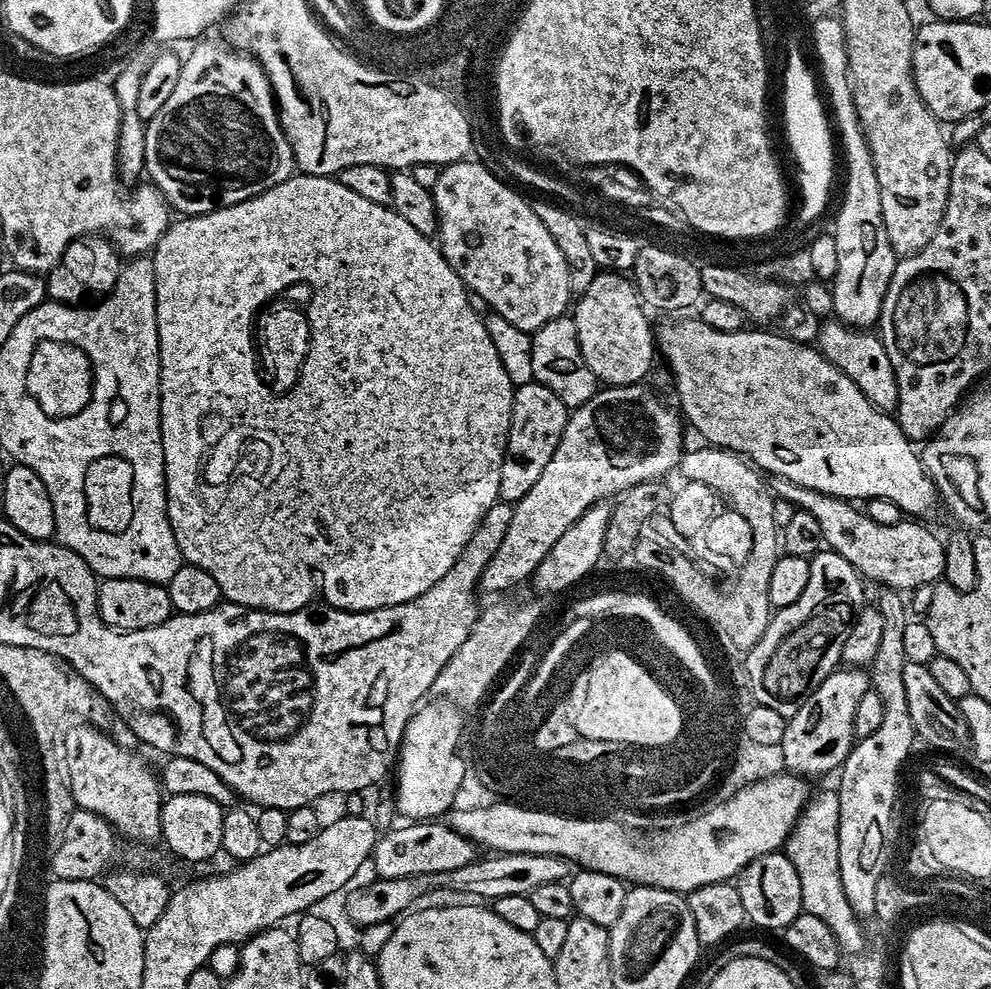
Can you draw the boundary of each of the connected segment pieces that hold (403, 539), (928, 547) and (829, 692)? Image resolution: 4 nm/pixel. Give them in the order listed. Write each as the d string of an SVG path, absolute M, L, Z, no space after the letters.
M297 174L297 175L295 175L295 176L293 176L293 177L292 177L292 179L291 179L291 180L287 180L287 181L286 181L286 182L282 182L282 186L274 186L274 190L270 190L270 191L269 191L269 192L267 192L267 193L266 193L266 194L262 194L262 195L261 195L261 196L259 196L259 197L258 197L258 198L254 198L254 199L253 199L253 200L251 200L251 201L250 201L250 202L242 202L242 203L241 203L241 204L239 204L239 205L238 205L238 206L230 206L230 207L229 207L229 208L223 208L223 209L222 209L222 210L218 210L218 211L217 211L217 212L215 212L215 213L214 213L214 214L206 214L206 215L205 215L205 216L189 216L189 217L187 217L187 218L182 218L182 219L179 219L179 220L178 220L178 221L177 221L177 222L176 222L176 223L175 223L175 224L174 224L174 225L173 225L173 226L172 226L172 228L170 228L170 229L169 229L169 231L168 231L168 233L167 233L167 235L165 235L165 236L164 236L164 238L163 238L163 240L162 240L162 242L161 242L161 243L160 243L160 245L159 245L159 247L157 247L157 248L156 248L156 250L155 250L155 253L154 253L154 263L155 263L155 265L156 265L156 289L157 289L157 290L158 290L158 338L159 338L159 339L160 339L160 413L161 413L161 414L162 414L162 442L163 442L163 443L164 443L164 461L165 461L165 462L166 462L166 478L167 478L167 479L168 479L168 517L169 517L169 518L170 518L170 522L171 522L171 523L172 523L172 529L173 529L173 530L174 530L174 538L175 538L175 539L176 539L176 541L177 541L177 542L178 542L178 546L179 546L179 547L180 547L180 552L181 552L181 553L182 553L182 554L183 554L183 556L184 556L184 558L185 558L185 561L187 561L187 563L188 563L188 564L189 564L189 565L191 565L191 567L194 567L194 568L201 568L201 569L202 569L202 570L206 570L206 574L210 574L210 578L214 578L214 582L218 582L218 586L219 586L219 587L220 587L220 589L221 589L221 590L222 590L222 594L223 594L223 595L224 595L224 600L225 600L225 601L227 601L227 603L230 603L230 604L240 604L240 605L241 605L241 606L242 606L242 607L244 607L244 608L258 608L258 609L260 609L260 611L262 611L262 612L303 612L303 611L305 611L305 609L307 609L307 608L308 608L308 607L309 607L309 605L311 605L311 604L308 604L308 603L310 603L310 602L311 602L311 600L312 600L312 599L314 599L314 598L315 598L315 596L316 596L316 595L318 595L318 594L319 594L319 592L320 592L320 591L324 591L324 596L325 596L325 598L326 598L326 599L328 599L328 600L329 600L329 602L330 602L330 603L332 603L332 604L329 604L329 605L331 605L331 607L332 607L332 608L333 608L333 609L336 609L336 610L339 610L339 611L342 611L342 612L377 612L377 611L378 611L378 610L382 610L382 609L383 609L383 608L393 608L393 607L394 607L394 606L402 606L402 605L403 605L403 604L405 604L405 603L406 603L406 602L414 602L414 601L415 601L415 600L417 600L417 599L418 599L418 598L422 598L422 596L423 596L423 595L424 595L424 594L426 594L426 593L427 593L427 592L428 592L428 591L430 591L430 590L431 590L431 588L433 588L433 587L434 587L434 586L438 586L438 585L439 585L439 584L444 584L444 583L445 583L445 581L447 581L447 579L446 579L446 578L447 578L447 576L448 576L448 575L450 575L450 574L451 574L451 572L452 572L452 571L454 571L454 570L455 570L455 568L456 568L456 563L458 563L458 562L459 562L459 560L460 560L460 559L462 559L462 558L463 558L463 556L464 556L464 551L466 551L466 550L467 550L467 548L468 548L468 547L470 547L470 546L471 546L471 544L472 544L472 539L474 539L474 538L475 538L475 539L477 539L477 536L478 536L478 533L479 533L479 531L480 531L480 526L481 526L481 524L483 524L483 523L485 523L485 521L487 521L487 520L488 520L488 519L489 519L489 517L488 517L488 515L490 515L490 514L491 514L491 512L492 512L492 507L494 507L494 506L495 506L495 504L497 504L497 505L499 505L499 504L500 504L500 503L501 503L501 498L500 498L500 490L501 490L501 488L503 488L503 487L504 487L504 462L505 462L505 460L507 460L507 459L508 459L508 438L509 438L509 436L511 436L511 434L512 434L512 411L513 411L513 410L514 410L514 398L515 398L515 397L516 397L516 388L515 388L515 387L513 387L513 384L512 384L512 382L511 382L511 380L510 380L510 377L509 377L509 375L508 375L508 374L507 374L507 372L506 372L506 367L504 367L504 365L503 365L503 364L502 364L502 359L501 359L501 358L499 358L499 354L498 354L498 352L497 352L497 351L496 351L496 350L495 350L495 348L494 348L494 341L493 341L493 339L492 339L492 338L490 338L490 334L489 334L489 333L488 333L488 332L487 332L487 326L486 326L486 324L485 324L485 317L484 317L484 316L483 316L483 315L481 315L481 316L479 316L479 314L478 314L478 313L476 313L476 312L475 312L475 310L474 310L474 309L472 309L472 304L473 304L473 305L474 305L474 300L473 300L473 297L472 297L472 296L471 296L471 295L470 295L470 293L469 293L469 291L468 291L468 289L467 289L467 288L465 288L465 286L464 286L464 283L463 283L463 282L462 282L462 278L458 278L458 274L457 274L457 273L456 273L456 271L454 271L454 269L453 269L453 268L452 268L452 264L451 264L451 262L450 262L450 261L449 261L449 260L448 260L448 259L447 259L447 258L446 258L446 257L444 257L444 254L443 254L443 251L441 251L441 249L440 249L440 248L439 248L439 247L437 247L437 245L436 245L436 244L435 244L435 243L433 243L433 241L432 241L432 240L431 240L431 239L428 239L428 238L426 238L426 237L423 237L423 236L422 236L422 234L420 234L420 233L418 233L418 231L417 231L417 230L414 230L414 228L413 228L413 227L412 227L412 226L410 226L410 224L409 224L409 222L406 222L406 220L405 220L405 219L404 219L404 218L402 218L402 217L400 217L400 216L399 216L399 214L398 214L398 213L397 213L397 212L396 212L396 211L395 211L395 209L394 209L394 208L393 208L393 207L391 207L391 206L378 206L378 202L370 202L370 201L369 201L369 200L367 200L367 199L366 199L366 198L361 198L361 197L360 197L360 195L359 195L359 194L354 194L354 190L346 190L346 186L342 186L342 185L341 185L341 184L340 184L340 181L339 181L339 179L336 179L336 178L333 178L333 177L331 177L331 176L305 176L305 175L303 175L303 174Z
M773 476L769 479L773 495L793 505L799 511L808 512L821 523L826 542L831 551L839 554L854 566L867 581L909 594L926 586L937 585L947 570L947 545L918 520L905 520L898 526L880 526L860 511L853 503L820 491L806 490L789 479Z
M837 670L833 676L826 678L826 682L822 682L822 686L814 694L814 698L810 698L810 702L806 702L806 706L802 706L802 710L798 710L798 714L788 720L788 729L783 743L787 771L803 778L828 776L831 772L839 773L857 743L856 715L858 706L869 691L870 676L864 670Z

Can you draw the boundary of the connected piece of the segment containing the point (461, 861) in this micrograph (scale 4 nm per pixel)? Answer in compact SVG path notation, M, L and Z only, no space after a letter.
M412 822L409 828L397 827L379 841L374 855L376 876L381 880L406 880L414 876L435 876L438 873L452 873L475 863L477 849L471 841L459 836L444 822Z

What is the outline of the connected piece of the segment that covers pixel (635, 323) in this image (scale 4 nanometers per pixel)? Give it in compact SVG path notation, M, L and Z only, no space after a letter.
M601 274L594 286L579 297L574 308L578 342L582 346L586 366L594 370L601 385L632 388L647 381L647 376L658 361L658 336L654 328L652 332L647 314L635 283L620 274Z

